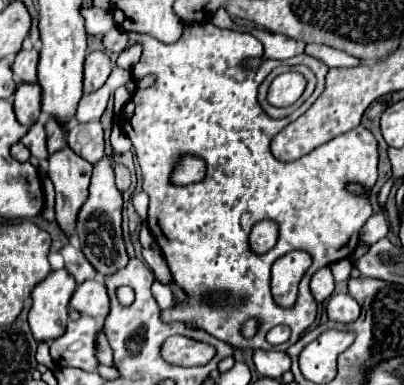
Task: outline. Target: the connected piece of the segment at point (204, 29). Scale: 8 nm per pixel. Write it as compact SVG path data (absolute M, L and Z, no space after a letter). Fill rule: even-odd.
M206 21L206 23L192 23L192 25L186 23L182 37L172 45L164 45L146 33L132 33L130 41L142 47L142 57L134 65L132 75L140 79L148 73L154 73L156 83L132 95L128 105L122 109L122 129L134 143L136 157L142 169L142 189L150 195L148 229L154 235L156 243L160 245L160 251L168 263L174 283L186 295L184 304L175 304L173 308L162 310L160 319L164 323L173 321L196 323L198 327L212 333L214 337L238 349L286 351L290 345L294 345L300 339L300 335L312 325L316 317L316 301L308 287L310 277L320 267L332 265L334 261L352 255L354 249L358 247L360 229L366 223L366 219L372 215L372 207L368 199L346 195L344 187L348 181L362 183L364 187L374 187L378 178L378 141L366 127L356 127L316 147L302 159L296 161L272 159L270 141L274 139L274 135L280 133L288 123L298 119L304 111L294 111L290 117L284 119L270 119L258 105L256 99L258 85L282 61L268 59L262 61L258 69L244 69L242 67L244 59L262 55L262 43L254 35L222 29ZM184 155L194 155L204 159L206 177L202 181L190 185L174 185L170 181L170 173L178 163L178 157ZM262 219L272 219L280 225L278 243L274 245L274 249L270 249L264 255L252 253L252 257L248 257L250 229ZM294 249L308 251L312 255L312 265L306 271L306 277L302 277L300 281L296 303L290 309L284 309L272 299L270 293L270 263L274 263L278 257ZM202 297L210 297L214 302L200 304ZM251 318L260 319L262 325L256 337L244 339L240 335L241 325ZM280 323L288 325L292 329L292 335L286 343L274 347L266 341L266 333Z

